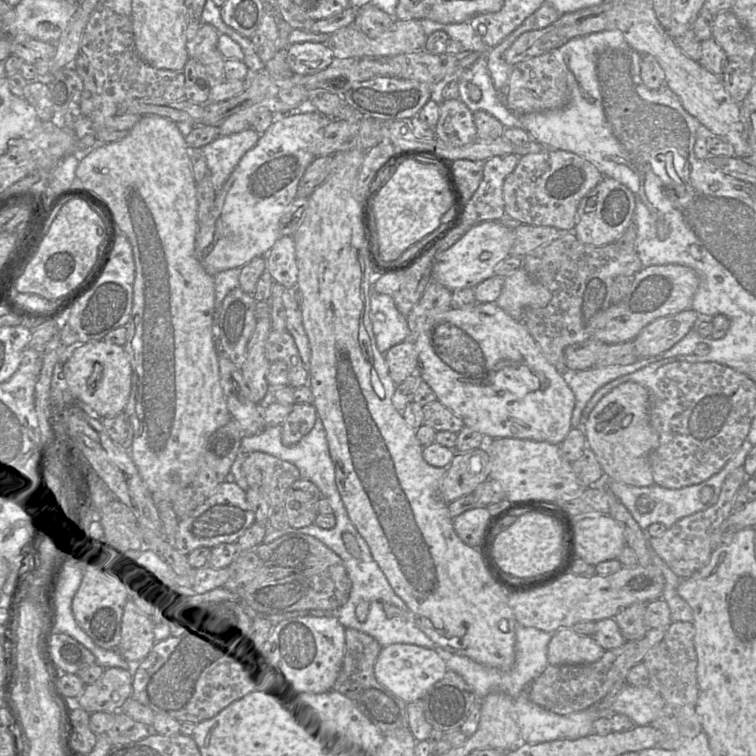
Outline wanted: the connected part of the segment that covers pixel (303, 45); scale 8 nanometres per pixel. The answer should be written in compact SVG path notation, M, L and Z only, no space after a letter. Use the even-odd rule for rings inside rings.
M301 42L290 45L287 64L299 75L313 75L326 69L334 60L332 51L323 43Z

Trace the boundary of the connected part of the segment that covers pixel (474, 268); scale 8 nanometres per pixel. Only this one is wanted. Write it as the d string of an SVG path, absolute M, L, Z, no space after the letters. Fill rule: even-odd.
M503 217L499 221L486 221L479 223L472 228L458 241L441 253L436 253L432 268L432 281L440 283L452 292L463 288L474 288L484 280L494 276L495 266L510 255L510 250L514 242L512 228L501 222L509 218Z

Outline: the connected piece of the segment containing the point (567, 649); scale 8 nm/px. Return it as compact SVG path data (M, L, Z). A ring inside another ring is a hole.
M571 628L556 631L547 650L549 665L590 664L598 661L605 653L592 636L583 636Z

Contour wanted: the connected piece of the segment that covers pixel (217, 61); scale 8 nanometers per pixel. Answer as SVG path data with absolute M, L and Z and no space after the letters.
M201 24L191 42L191 56L195 57L214 80L224 77L224 58L220 54L217 43L219 31L211 24Z

